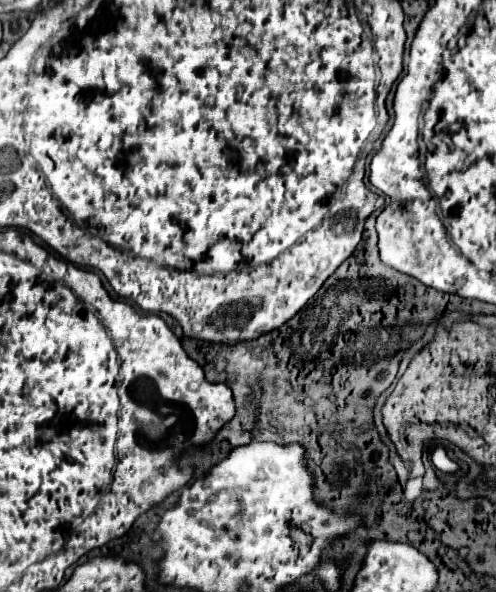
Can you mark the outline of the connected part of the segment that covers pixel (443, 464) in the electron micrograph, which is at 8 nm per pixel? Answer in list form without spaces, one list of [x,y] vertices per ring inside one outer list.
[[[436,448],[434,452],[432,452],[432,464],[438,468],[438,470],[442,470],[442,472],[454,472],[458,466],[446,456],[446,450],[444,448]]]

